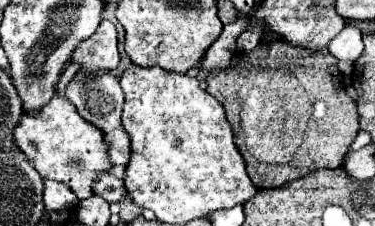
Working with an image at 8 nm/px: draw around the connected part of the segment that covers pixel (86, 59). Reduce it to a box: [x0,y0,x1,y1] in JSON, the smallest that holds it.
[68,19,120,71]

